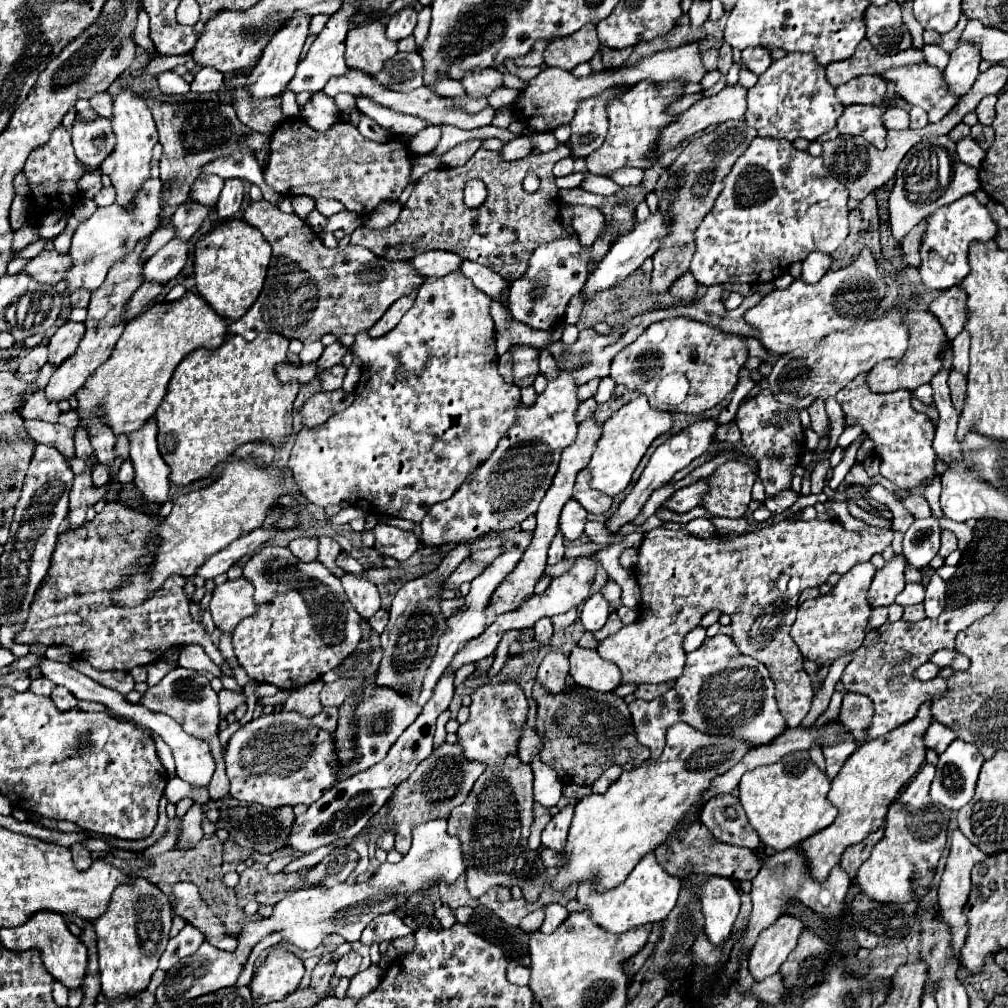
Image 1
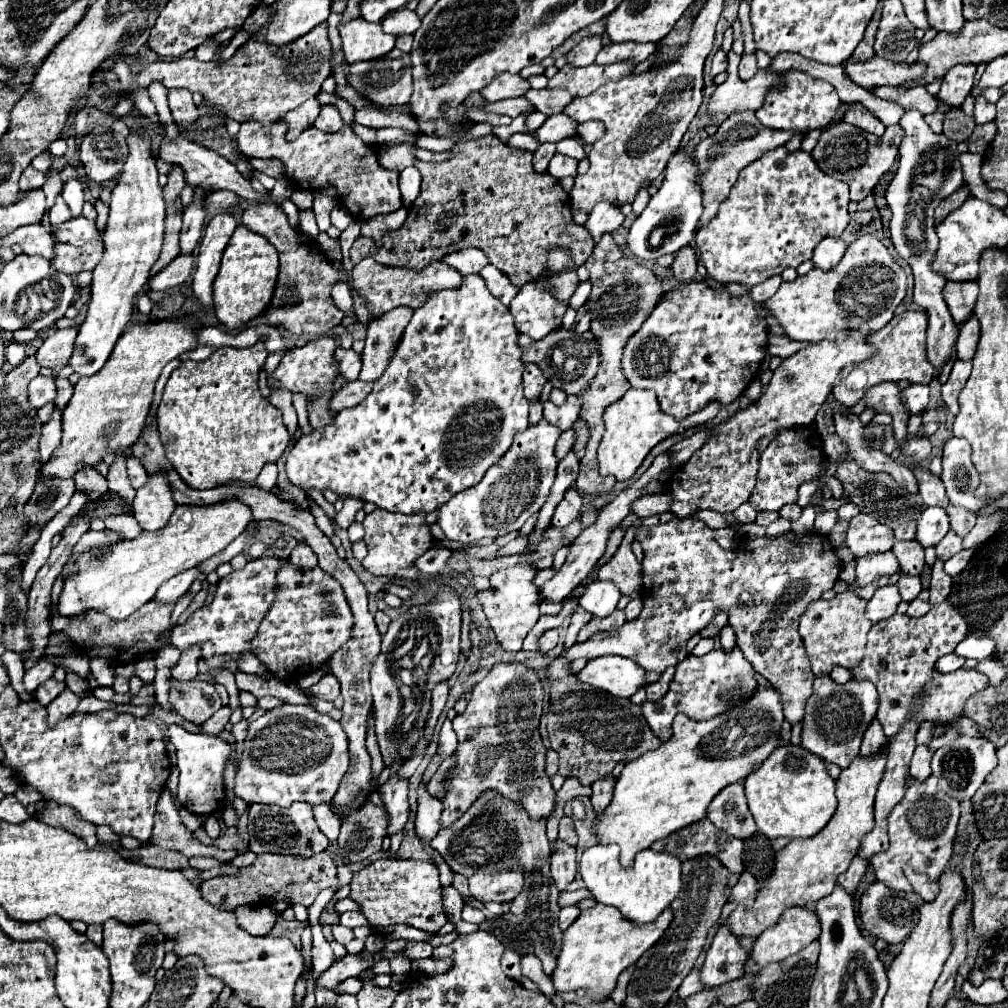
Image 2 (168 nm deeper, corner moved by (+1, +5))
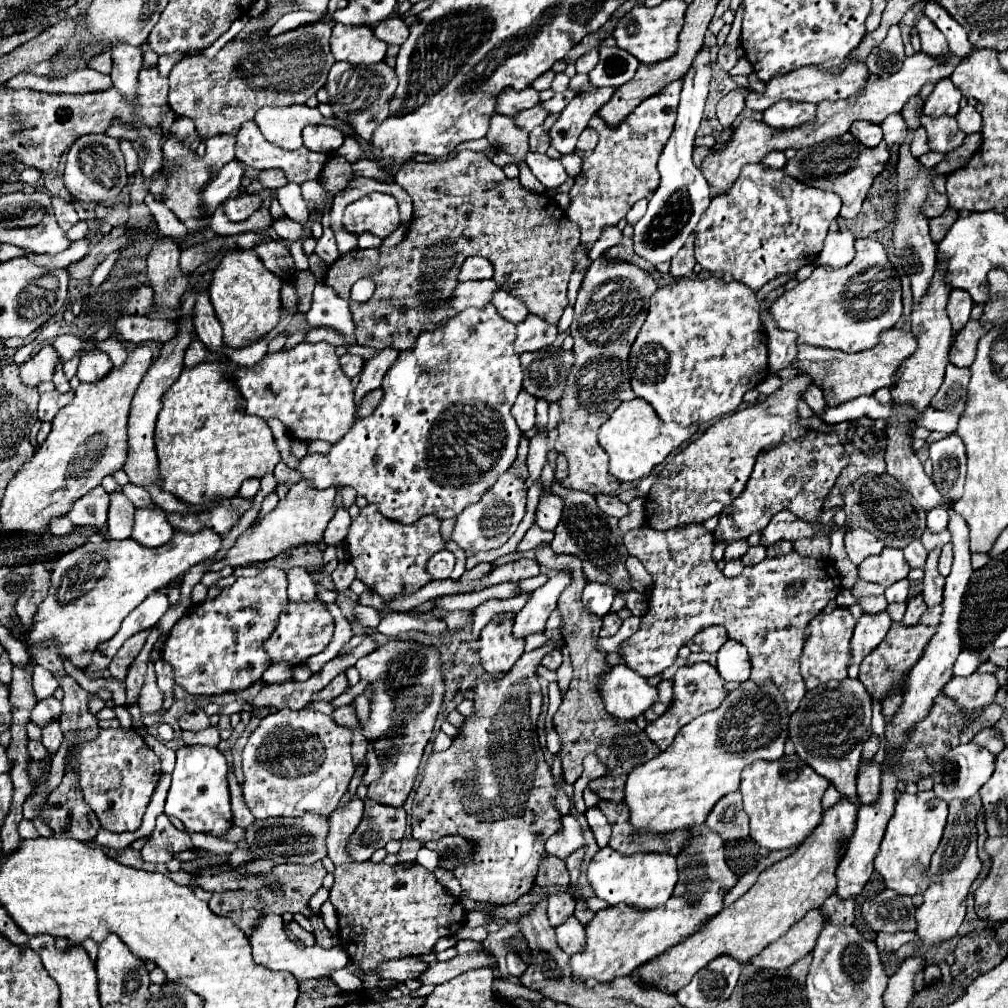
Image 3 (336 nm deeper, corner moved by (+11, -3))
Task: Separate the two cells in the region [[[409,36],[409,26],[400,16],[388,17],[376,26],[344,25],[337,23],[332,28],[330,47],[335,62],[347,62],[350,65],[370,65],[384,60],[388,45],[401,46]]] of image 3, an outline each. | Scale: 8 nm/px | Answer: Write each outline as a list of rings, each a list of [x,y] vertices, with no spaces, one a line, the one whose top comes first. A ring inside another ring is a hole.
[[[400,16],[385,18],[373,26],[373,31],[374,36],[386,42],[387,45],[401,46],[409,36],[409,26],[404,23]]]
[[[336,22],[330,36],[330,47],[335,62],[356,66],[384,60],[388,45],[374,36],[373,26]]]

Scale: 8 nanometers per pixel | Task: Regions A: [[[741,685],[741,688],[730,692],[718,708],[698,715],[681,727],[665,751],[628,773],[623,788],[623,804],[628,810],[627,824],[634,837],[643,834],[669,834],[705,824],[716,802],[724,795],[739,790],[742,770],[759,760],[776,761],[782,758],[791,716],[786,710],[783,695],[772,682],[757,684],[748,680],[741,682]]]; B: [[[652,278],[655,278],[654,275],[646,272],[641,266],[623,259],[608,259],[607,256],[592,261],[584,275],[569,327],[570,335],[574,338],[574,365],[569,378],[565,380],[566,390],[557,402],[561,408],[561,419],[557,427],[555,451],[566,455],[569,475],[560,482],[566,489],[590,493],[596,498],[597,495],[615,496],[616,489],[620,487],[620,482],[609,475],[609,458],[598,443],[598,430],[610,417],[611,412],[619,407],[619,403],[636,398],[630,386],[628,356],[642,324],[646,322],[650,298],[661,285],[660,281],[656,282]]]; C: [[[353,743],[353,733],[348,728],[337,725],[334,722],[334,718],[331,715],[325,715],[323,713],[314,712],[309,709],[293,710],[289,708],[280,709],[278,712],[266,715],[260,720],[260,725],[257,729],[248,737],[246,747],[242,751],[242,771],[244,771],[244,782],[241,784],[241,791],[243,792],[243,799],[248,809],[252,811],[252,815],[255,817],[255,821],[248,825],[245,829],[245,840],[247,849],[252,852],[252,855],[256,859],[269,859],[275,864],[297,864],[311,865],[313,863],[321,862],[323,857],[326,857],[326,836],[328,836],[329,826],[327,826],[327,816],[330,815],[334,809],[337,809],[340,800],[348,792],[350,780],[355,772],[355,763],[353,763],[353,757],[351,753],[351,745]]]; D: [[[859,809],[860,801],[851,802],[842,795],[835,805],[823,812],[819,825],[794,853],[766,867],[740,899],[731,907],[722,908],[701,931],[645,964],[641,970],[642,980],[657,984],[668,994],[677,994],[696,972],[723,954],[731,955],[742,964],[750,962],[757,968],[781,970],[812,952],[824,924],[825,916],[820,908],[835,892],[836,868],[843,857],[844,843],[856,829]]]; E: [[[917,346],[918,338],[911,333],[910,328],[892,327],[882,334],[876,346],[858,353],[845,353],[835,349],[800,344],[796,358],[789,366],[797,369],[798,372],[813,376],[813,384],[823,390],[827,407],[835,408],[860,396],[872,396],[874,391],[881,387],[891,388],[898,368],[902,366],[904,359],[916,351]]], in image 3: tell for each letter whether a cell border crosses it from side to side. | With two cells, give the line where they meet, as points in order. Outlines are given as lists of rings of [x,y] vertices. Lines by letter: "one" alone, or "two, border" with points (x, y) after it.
A: one
B: one
C: two, border (326, 816), (314, 812), (306, 812), (302, 816), (272, 816), (256, 819)
D: two, border (819, 909), (809, 910), (783, 934), (770, 942), (748, 961)
E: one

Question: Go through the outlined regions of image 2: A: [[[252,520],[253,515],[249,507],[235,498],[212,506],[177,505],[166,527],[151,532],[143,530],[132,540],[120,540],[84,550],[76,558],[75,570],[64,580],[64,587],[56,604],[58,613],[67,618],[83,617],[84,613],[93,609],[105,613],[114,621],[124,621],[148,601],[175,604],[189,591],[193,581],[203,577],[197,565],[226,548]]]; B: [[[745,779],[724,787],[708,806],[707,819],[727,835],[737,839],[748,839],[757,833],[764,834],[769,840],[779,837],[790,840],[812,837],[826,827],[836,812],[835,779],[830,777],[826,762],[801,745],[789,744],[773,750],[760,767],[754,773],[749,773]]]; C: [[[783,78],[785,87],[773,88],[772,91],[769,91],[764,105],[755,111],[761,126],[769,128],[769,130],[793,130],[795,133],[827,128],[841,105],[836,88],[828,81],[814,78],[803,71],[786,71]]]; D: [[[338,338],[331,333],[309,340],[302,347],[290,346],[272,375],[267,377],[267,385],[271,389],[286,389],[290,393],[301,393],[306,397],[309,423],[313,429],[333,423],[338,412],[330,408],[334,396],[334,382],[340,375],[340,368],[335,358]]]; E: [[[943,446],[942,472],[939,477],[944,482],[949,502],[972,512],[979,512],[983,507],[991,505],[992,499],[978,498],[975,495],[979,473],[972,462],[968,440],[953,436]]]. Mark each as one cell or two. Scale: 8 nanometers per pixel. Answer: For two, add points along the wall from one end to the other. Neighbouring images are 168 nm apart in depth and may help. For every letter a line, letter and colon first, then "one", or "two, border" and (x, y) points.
A: two, border (196, 567), (189, 567), (165, 580), (156, 589), (152, 597), (153, 599)
B: two, border (743, 782), (746, 804), (758, 832)
C: one
D: one
E: one

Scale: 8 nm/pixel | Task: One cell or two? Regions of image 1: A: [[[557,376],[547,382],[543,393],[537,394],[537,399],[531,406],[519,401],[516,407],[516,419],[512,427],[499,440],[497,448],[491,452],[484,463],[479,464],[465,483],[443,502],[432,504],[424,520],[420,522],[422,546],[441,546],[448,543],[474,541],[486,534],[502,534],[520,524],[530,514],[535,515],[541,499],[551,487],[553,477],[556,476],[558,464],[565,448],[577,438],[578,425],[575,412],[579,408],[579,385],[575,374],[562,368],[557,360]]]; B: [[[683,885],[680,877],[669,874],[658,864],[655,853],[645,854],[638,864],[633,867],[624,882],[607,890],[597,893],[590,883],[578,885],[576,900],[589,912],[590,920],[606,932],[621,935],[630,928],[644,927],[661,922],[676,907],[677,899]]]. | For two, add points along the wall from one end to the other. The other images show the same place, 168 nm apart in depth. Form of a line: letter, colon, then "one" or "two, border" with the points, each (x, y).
A: one
B: one

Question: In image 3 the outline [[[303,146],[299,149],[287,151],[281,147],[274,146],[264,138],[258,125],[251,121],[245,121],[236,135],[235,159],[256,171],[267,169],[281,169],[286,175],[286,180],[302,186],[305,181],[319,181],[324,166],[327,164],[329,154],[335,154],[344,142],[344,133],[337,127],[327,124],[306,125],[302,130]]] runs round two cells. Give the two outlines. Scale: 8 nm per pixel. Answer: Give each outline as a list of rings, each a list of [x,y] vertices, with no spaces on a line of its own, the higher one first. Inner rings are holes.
[[[254,120],[243,123],[242,127],[237,131],[235,140],[235,159],[239,163],[260,172],[267,169],[281,169],[285,173],[287,181],[301,186],[305,181],[319,181],[324,166],[329,159],[329,154],[326,154],[326,152],[310,151],[304,146],[292,151],[274,146],[273,143],[269,143],[264,138]]]
[[[327,124],[306,125],[302,130],[303,146],[310,151],[335,154],[344,142],[344,133]]]

